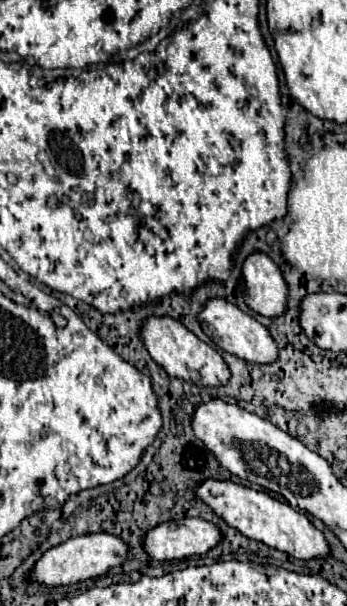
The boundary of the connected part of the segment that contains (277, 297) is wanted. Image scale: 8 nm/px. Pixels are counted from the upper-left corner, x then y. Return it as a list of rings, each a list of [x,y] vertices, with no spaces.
[[[254,252],[244,260],[242,292],[246,304],[262,316],[272,318],[286,312],[286,282],[278,266],[264,252]]]

